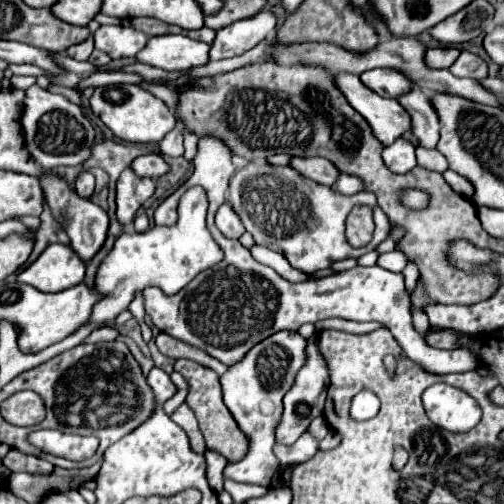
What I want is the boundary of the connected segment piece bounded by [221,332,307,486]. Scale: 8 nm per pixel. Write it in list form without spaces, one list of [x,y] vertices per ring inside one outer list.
[[[277,332],[259,342],[255,348],[251,348],[239,364],[231,366],[221,376],[225,406],[229,408],[241,432],[245,432],[249,440],[249,450],[245,458],[235,464],[227,464],[225,478],[243,484],[261,484],[261,486],[271,484],[271,478],[279,468],[279,460],[273,454],[273,444],[277,424],[283,412],[283,396],[295,382],[295,372],[299,372],[299,368],[307,360],[305,348],[307,340],[297,332]]]

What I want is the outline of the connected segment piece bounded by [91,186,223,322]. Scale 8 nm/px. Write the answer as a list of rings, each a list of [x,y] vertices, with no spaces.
[[[196,186],[180,199],[178,221],[175,226],[153,226],[147,232],[123,232],[113,250],[101,262],[95,288],[107,294],[91,316],[91,322],[109,322],[123,310],[127,310],[137,290],[147,286],[159,286],[165,294],[175,294],[187,286],[199,272],[211,268],[223,260],[221,248],[215,244],[206,226],[208,200],[205,190]]]

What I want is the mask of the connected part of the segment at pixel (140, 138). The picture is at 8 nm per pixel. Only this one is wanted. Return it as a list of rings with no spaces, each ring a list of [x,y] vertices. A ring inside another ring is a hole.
[[[131,84],[99,86],[93,90],[89,104],[93,114],[101,118],[101,122],[113,132],[113,136],[125,142],[155,144],[163,140],[163,136],[171,132],[171,128],[175,128],[175,116],[165,106],[165,102],[153,96],[151,92],[143,90],[141,86],[131,86]]]

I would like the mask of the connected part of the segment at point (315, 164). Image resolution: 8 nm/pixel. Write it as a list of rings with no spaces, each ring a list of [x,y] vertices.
[[[315,156],[315,158],[293,158],[291,166],[299,174],[303,174],[303,176],[307,176],[319,184],[325,184],[325,186],[333,186],[341,174],[335,168],[335,164],[331,164],[327,158],[319,158],[319,156]]]

